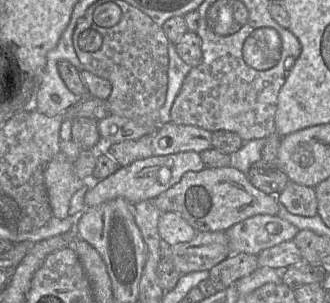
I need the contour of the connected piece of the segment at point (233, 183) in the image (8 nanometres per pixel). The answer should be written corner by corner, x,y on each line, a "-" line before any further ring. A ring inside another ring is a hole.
235,167
206,168
200,172
187,172
181,180
153,199
162,212
181,215
196,231
227,231
232,226
256,215
278,215
276,197
255,188
248,176

